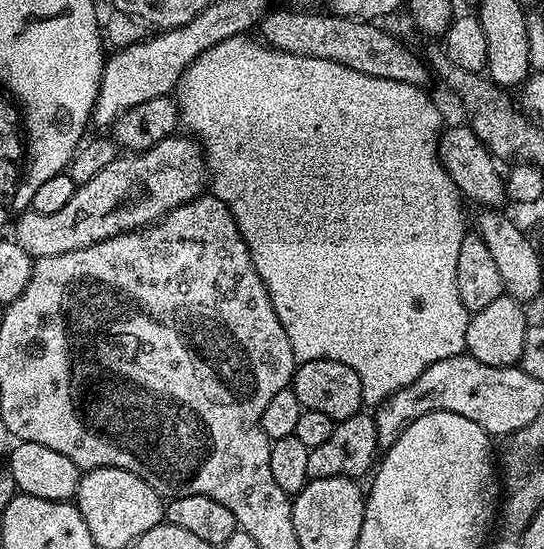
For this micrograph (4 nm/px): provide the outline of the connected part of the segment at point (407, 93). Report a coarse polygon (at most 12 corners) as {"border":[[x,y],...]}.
{"border":[[223,39],[175,90],[294,362],[466,352],[420,85]]}

